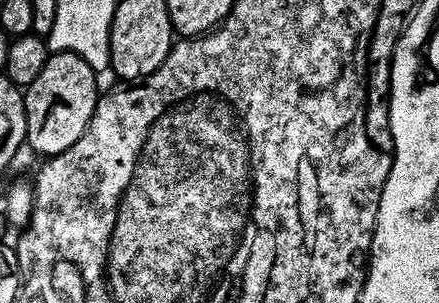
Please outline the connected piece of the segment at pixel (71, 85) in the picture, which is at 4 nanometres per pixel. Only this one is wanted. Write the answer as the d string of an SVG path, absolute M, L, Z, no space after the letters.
M56 51L48 54L45 69L23 91L26 146L32 147L42 157L65 153L82 137L95 112L95 102L100 97L101 87L95 84L97 73L84 61L83 56L71 51Z

